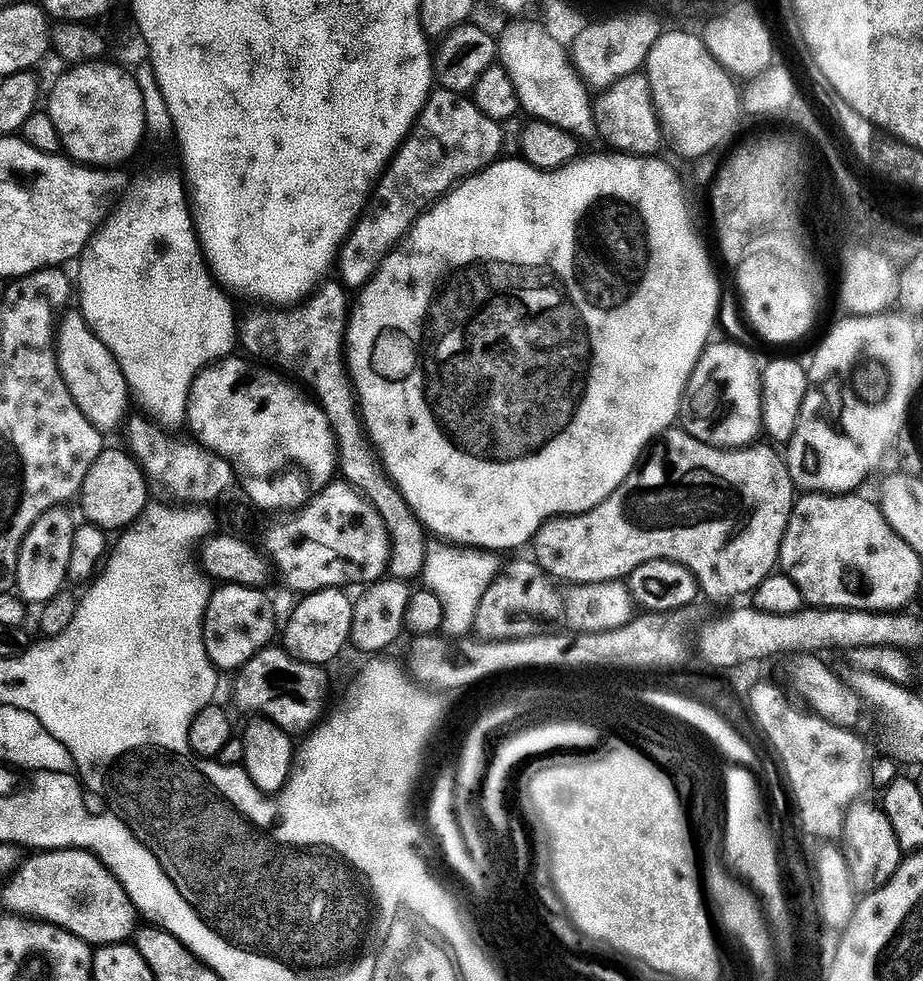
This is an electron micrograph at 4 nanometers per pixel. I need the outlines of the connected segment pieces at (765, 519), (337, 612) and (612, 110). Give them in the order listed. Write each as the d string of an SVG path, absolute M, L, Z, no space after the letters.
M683 430L665 432L651 445L646 459L637 467L636 471L630 473L622 482L622 486L618 486L618 490L614 490L614 494L606 497L601 504L591 508L589 512L580 512L576 516L558 516L554 520L546 521L540 527L534 541L535 563L539 564L540 569L547 572L553 581L565 580L565 585L571 586L573 584L599 584L606 580L620 582L630 577L632 572L638 570L643 564L655 560L672 560L674 563L688 568L696 576L703 595L708 595L712 600L730 600L734 596L744 596L747 592L748 595L755 593L756 587L767 576L771 576L777 571L780 564L780 547L784 541L788 523L792 520L793 507L798 499L798 489L790 478L787 459L781 453L779 456L772 448L760 447L749 446L735 450L716 448L713 444L702 442Z
M327 588L321 592L309 592L304 600L292 612L288 625L283 625L283 651L304 664L328 666L331 660L336 660L349 647L352 638L352 618L354 610L353 597L347 591L339 588Z
M647 75L627 76L617 84L612 85L611 88L601 91L594 104L594 128L598 136L601 136L612 147L609 149L615 150L617 153L629 156L655 157L659 153L656 151L659 150L660 144L662 145L662 133L660 131L660 120L654 110Z

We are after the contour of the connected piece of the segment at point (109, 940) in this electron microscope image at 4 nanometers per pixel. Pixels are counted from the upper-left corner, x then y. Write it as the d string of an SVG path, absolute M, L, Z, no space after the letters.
M62 848L33 856L36 857L27 859L7 885L17 913L57 924L93 946L123 944L133 939L138 928L136 907L118 878L95 854Z

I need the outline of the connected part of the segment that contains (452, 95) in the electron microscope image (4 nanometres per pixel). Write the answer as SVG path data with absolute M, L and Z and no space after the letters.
M445 90L433 91L419 120L408 133L408 139L401 144L399 152L392 157L392 162L388 165L388 171L381 176L366 214L360 217L356 227L352 229L352 234L348 237L339 257L338 272L340 268L341 274L344 275L343 283L349 289L363 289L364 285L379 272L384 259L407 237L416 221L437 201L447 197L453 188L468 177L476 176L501 159L500 150L504 146L504 132L500 128L503 128L501 121L486 118L486 114L482 114L482 110L478 110L478 106L467 95Z

